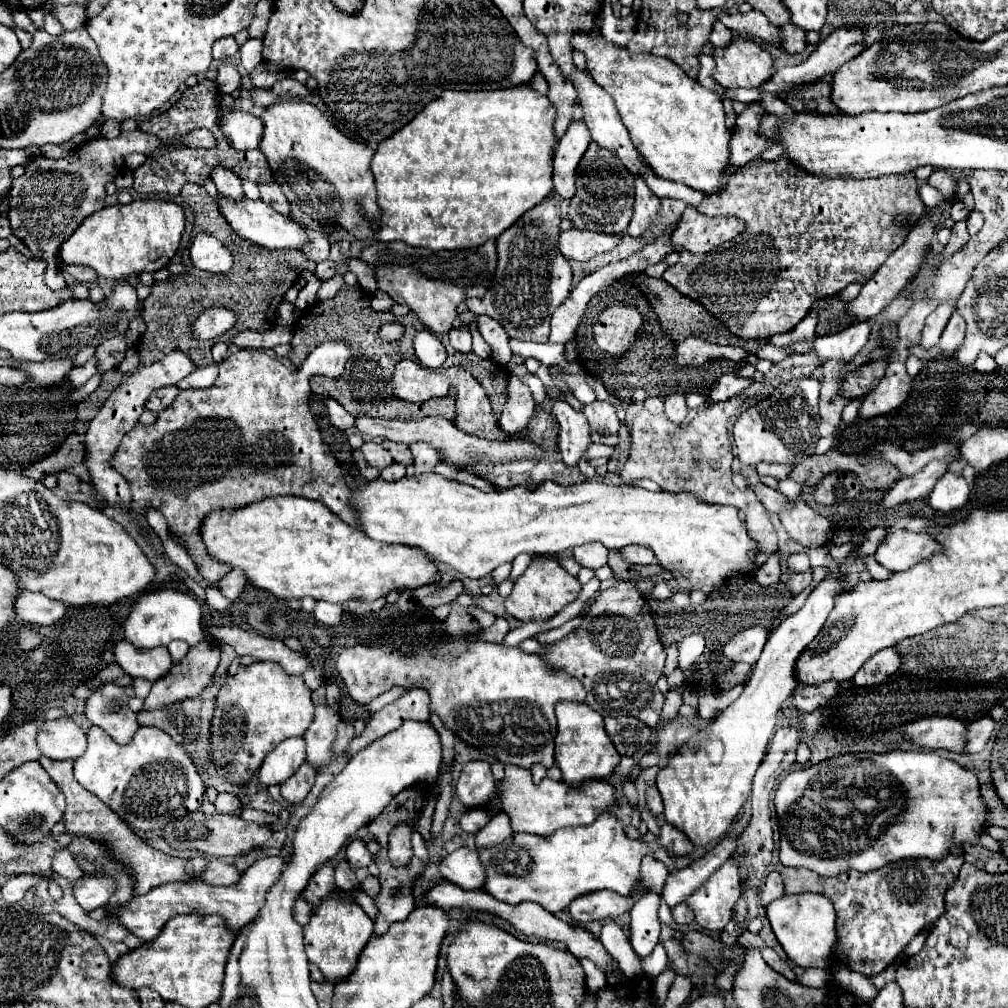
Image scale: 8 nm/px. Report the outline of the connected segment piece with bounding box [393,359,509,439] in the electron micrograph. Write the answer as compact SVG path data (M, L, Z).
M405 359L405 361L397 363L395 373L393 373L393 383L395 383L395 397L399 397L403 401L427 401L433 397L451 395L455 399L455 407L457 407L455 425L459 429L471 433L471 435L479 435L479 437L485 437L485 439L505 439L505 437L509 437L507 433L503 433L503 429L495 421L483 385L469 371L465 371L461 367L429 369L429 367L423 367L419 363L415 363L415 361Z

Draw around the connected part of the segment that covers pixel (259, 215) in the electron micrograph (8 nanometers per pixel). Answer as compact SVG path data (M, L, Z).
M219 195L219 211L225 217L225 221L235 229L235 233L239 237L243 237L259 247L265 247L265 249L301 249L303 245L309 243L309 235L299 223L277 213L275 209L271 209L263 201L243 199L241 203L233 203L227 197Z

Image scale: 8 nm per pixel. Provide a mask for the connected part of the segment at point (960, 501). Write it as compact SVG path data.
M945 473L929 493L929 505L941 513L963 509L967 501L969 485L961 473Z

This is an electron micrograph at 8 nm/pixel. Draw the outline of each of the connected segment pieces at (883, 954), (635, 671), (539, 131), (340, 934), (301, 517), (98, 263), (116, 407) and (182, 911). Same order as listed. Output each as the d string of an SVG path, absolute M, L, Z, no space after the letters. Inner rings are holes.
M953 847L951 855L943 861L929 861L929 859L903 859L889 863L871 873L857 873L847 871L835 877L821 877L811 869L803 867L781 867L781 877L785 881L785 891L793 893L823 893L831 899L837 911L837 947L835 959L843 959L851 965L853 971L863 973L865 977L873 977L881 973L885 967L893 963L893 959L907 947L907 943L921 933L921 929L929 923L935 923L945 911L945 893L951 883L957 881L959 869L963 865L963 849Z
M615 581L609 589L601 591L595 597L589 615L583 617L581 625L575 631L571 631L569 635L565 635L563 639L559 639L555 643L543 645L543 659L549 663L549 667L555 667L557 671L565 671L565 673L577 677L587 691L585 703L593 711L601 713L603 717L633 715L649 727L655 727L659 723L659 713L661 713L665 695L659 691L657 679L663 673L665 653L663 653L663 645L659 641L659 635L657 635L657 629L655 629L655 623L651 617L649 603L637 591L637 587L633 583Z
M519 85L509 89L497 91L443 91L443 95L431 103L411 121L403 131L397 131L387 143L379 143L375 157L371 161L371 171L377 185L377 201L383 209L383 217L379 221L379 239L381 241L403 241L413 247L427 247L427 249L469 249L479 247L489 239L499 237L507 227L511 227L527 209L539 205L549 193L553 191L553 147L557 143L553 125L557 119L557 109L551 101L537 93L531 85Z
M325 899L315 907L311 921L303 927L303 933L309 961L321 969L321 973L331 985L337 985L355 971L361 951L365 949L365 945L373 935L373 921L365 915L365 911L357 903Z
M267 497L235 511L213 511L203 519L199 535L203 537L211 559L231 565L233 569L241 569L255 587L281 599L301 599L309 595L329 603L345 603L349 599L375 601L393 589L421 587L437 581L437 569L423 551L373 541L361 529L343 523L337 515L323 507L323 503L303 497Z
M133 201L129 205L103 207L95 215L89 215L75 235L61 247L61 263L87 265L97 271L99 277L127 281L129 277L145 271L159 271L169 265L175 255L185 229L185 215L177 203L169 201Z
M171 351L169 355L165 355L163 359L155 361L153 365L149 367L143 367L143 369L137 369L135 373L131 373L111 395L109 399L99 407L97 415L93 417L93 421L89 423L89 429L87 429L87 435L85 435L85 467L91 475L91 481L93 481L93 487L95 491L103 497L105 505L115 509L117 513L123 513L123 515L133 515L131 511L131 487L129 483L123 479L123 475L119 475L117 469L113 469L111 465L111 459L113 455L117 453L119 445L121 445L121 439L123 435L137 425L137 419L139 415L143 413L145 409L145 401L149 399L149 395L159 389L159 387L167 387L167 385L175 385L179 383L181 379L185 379L191 371L195 369L195 363L179 353L179 351Z
M263 857L259 861L255 861L249 869L245 869L239 877L237 883L227 885L227 887L211 887L207 883L167 883L163 887L155 887L155 891L149 891L147 895L143 895L143 899L131 899L127 901L117 917L119 921L137 937L141 937L143 941L155 941L159 937L159 931L165 927L165 923L169 919L173 919L175 915L219 915L227 929L231 931L239 931L241 927L245 927L247 923L251 923L251 919L255 919L257 911L263 907L267 891L281 879L281 873L287 869L287 859L285 857Z

